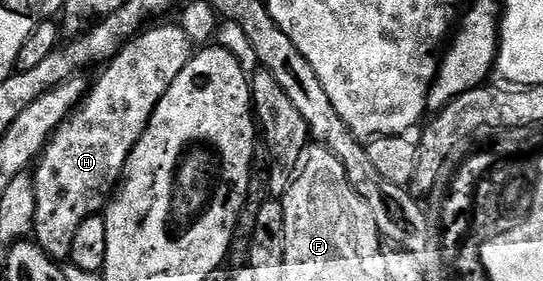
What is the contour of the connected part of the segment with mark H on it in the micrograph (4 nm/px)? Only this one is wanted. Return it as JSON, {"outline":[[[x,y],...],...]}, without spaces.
{"outline":[[[176,23],[161,24],[158,28],[153,27],[154,26],[146,27],[140,34],[134,36],[112,60],[104,65],[103,71],[105,71],[105,73],[98,78],[97,84],[95,80],[95,83],[90,87],[85,99],[81,101],[72,117],[63,121],[63,123],[57,127],[57,131],[49,137],[49,142],[45,145],[44,152],[42,152],[35,161],[35,167],[32,169],[31,175],[33,177],[34,194],[37,201],[35,202],[35,214],[31,236],[37,245],[47,253],[52,260],[58,262],[68,261],[69,255],[71,254],[71,242],[75,242],[75,233],[79,231],[79,226],[83,222],[87,222],[87,218],[98,215],[98,213],[108,205],[111,199],[111,193],[118,187],[119,181],[124,173],[125,163],[131,154],[131,150],[137,145],[139,138],[147,130],[151,114],[155,114],[155,106],[159,106],[159,102],[163,98],[163,94],[167,94],[171,82],[175,82],[175,78],[179,78],[181,71],[189,65],[190,60],[192,60],[195,55],[195,45],[189,41],[187,34],[183,34],[183,30]]]}

